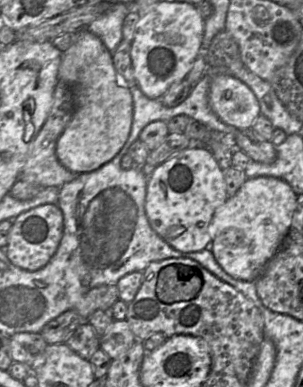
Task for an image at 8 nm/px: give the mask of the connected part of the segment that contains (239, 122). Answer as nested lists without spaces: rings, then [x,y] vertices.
[[[228,74],[211,76],[209,105],[221,121],[239,130],[251,129],[261,114],[259,102],[252,90]]]

